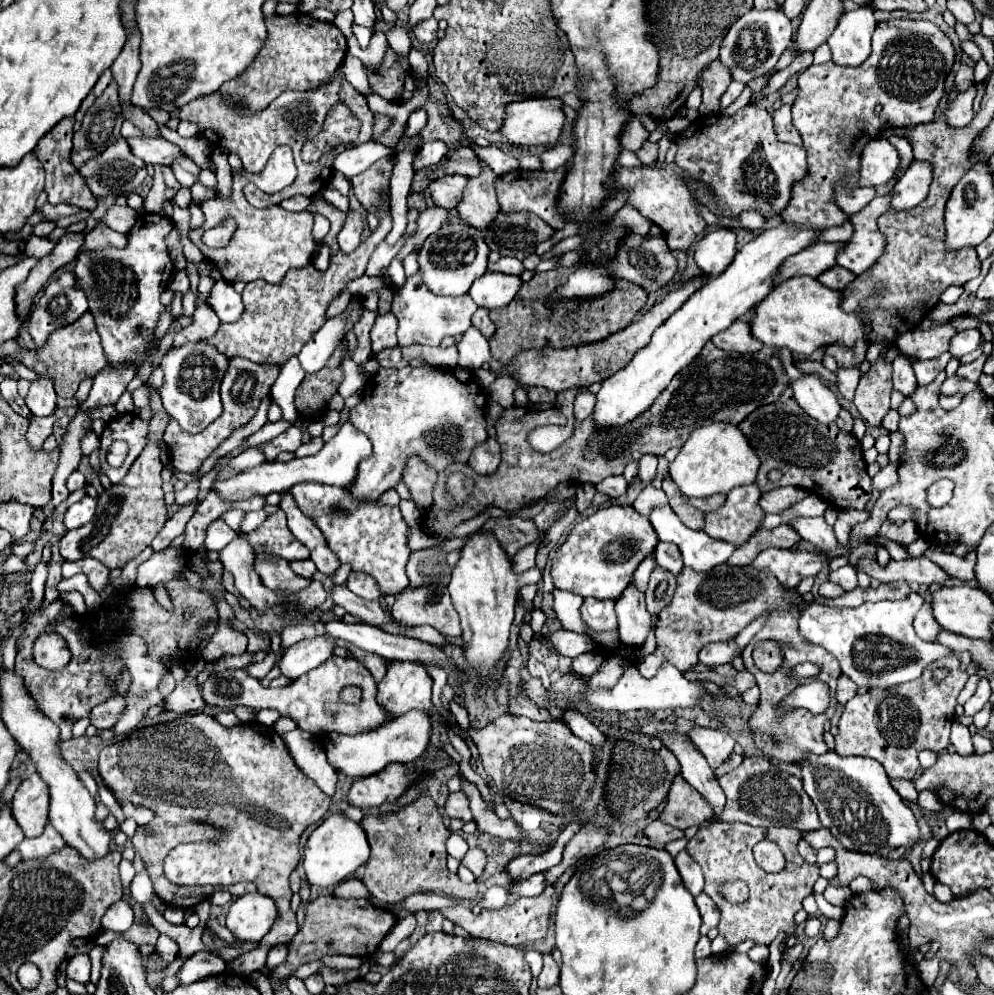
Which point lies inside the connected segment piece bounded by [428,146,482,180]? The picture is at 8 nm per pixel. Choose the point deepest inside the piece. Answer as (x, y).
(464, 161)

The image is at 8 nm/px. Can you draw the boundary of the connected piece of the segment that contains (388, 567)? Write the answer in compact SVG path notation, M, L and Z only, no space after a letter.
M296 484L290 492L294 494L300 510L322 530L328 548L336 554L340 564L350 564L352 572L370 574L386 596L398 594L408 586L406 564L412 554L408 546L410 526L404 522L398 506L380 506L378 500L356 500L346 488L324 484Z

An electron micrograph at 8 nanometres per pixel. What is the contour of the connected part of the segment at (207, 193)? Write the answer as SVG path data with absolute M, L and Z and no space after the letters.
M194 184L194 194L192 196L194 196L194 204L202 204L206 200L212 200L216 196L216 190L206 188L202 184Z

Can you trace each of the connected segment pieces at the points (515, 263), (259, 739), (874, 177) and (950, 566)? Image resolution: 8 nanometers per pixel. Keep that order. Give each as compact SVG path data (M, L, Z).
M502 256L496 264L490 264L488 270L494 272L508 272L508 274L522 274L524 272L524 264L518 258L510 258L510 256Z
M200 712L194 716L180 716L174 722L134 730L124 740L114 742L100 752L98 770L116 798L126 798L134 804L146 806L160 816L206 820L208 824L222 828L220 842L176 846L166 856L168 862L164 860L164 872L166 878L176 886L232 886L236 882L248 880L256 884L260 894L270 896L278 906L278 920L276 926L272 926L272 934L266 934L254 950L238 956L228 964L228 968L240 976L250 976L252 972L262 970L266 966L270 948L275 944L288 944L298 932L296 914L290 908L292 890L288 878L300 862L298 840L302 832L310 824L320 822L330 808L330 798L294 764L280 734L262 724L238 724L226 728L214 716Z
M876 138L864 148L860 186L880 186L892 180L898 168L898 152L886 138Z
M932 544L923 555L930 558L932 562L936 562L952 578L958 578L964 582L972 582L976 578L976 572L974 572L976 554L974 552L966 556L954 556L954 554L946 554L938 544Z

